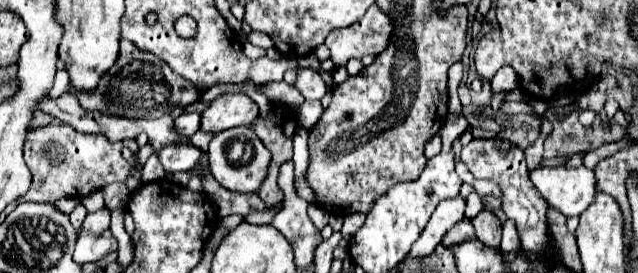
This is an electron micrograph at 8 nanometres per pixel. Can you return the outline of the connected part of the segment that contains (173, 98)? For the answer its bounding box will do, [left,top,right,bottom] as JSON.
[74,39,198,119]

